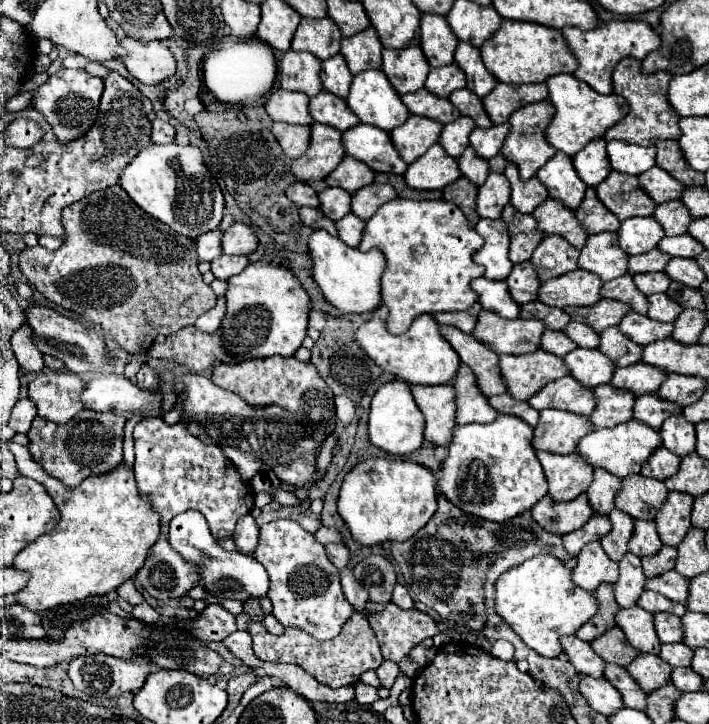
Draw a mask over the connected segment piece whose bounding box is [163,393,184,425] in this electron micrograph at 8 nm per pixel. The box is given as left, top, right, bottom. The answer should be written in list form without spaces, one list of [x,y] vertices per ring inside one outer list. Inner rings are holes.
[[[180,393],[178,396],[177,396],[177,403],[171,411],[169,411],[164,417],[164,421],[169,424],[169,425],[174,425],[176,424],[178,421],[180,421],[180,418],[181,418],[181,411],[182,411],[182,401],[184,398],[184,395],[183,393]]]

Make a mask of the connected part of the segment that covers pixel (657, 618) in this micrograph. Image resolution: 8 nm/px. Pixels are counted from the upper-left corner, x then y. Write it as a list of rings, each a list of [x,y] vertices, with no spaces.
[[[672,613],[654,615],[654,625],[662,643],[680,643],[682,641],[682,619]]]

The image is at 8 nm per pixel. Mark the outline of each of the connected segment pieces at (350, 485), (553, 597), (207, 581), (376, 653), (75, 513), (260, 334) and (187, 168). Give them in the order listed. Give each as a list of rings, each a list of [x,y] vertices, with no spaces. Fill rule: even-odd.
[[[368,457],[346,477],[338,497],[338,513],[362,545],[406,541],[422,529],[436,511],[436,479],[430,469],[402,459]]]
[[[538,555],[534,559],[528,559],[522,565],[500,575],[500,579],[496,581],[496,611],[498,611],[498,615],[522,637],[522,641],[530,649],[534,649],[542,657],[558,657],[564,651],[560,645],[560,637],[574,635],[586,621],[590,621],[590,617],[594,617],[596,609],[598,609],[598,599],[594,597],[594,593],[588,593],[588,591],[580,589],[578,585],[574,585],[572,571],[566,569],[562,565],[562,561],[552,555]]]
[[[184,511],[170,521],[170,545],[186,559],[194,561],[202,569],[202,585],[210,595],[246,601],[248,597],[264,597],[270,587],[266,569],[250,555],[238,551],[224,551],[212,537],[206,519],[198,511]]]
[[[249,598],[243,603],[243,608],[244,612],[252,618],[247,631],[252,635],[254,653],[260,661],[302,665],[302,669],[308,671],[322,685],[328,685],[334,689],[344,687],[344,685],[354,685],[354,683],[358,683],[358,677],[364,671],[370,671],[370,669],[376,671],[384,661],[384,657],[380,653],[378,639],[368,623],[368,619],[362,613],[354,613],[346,621],[346,625],[342,625],[342,633],[338,637],[328,639],[328,641],[318,641],[318,639],[310,637],[308,633],[304,633],[302,629],[286,629],[284,635],[268,633],[261,623],[264,614],[261,611],[258,598]],[[300,659],[302,659],[302,663],[298,663]]]
[[[8,441],[6,445],[16,457],[18,471],[42,483],[62,513],[62,519],[54,531],[40,535],[36,541],[24,547],[14,559],[16,569],[30,571],[30,581],[18,593],[18,603],[26,605],[32,611],[46,611],[62,603],[74,603],[74,601],[86,599],[88,595],[106,595],[114,591],[118,585],[122,585],[124,581],[132,579],[138,573],[138,569],[144,565],[150,547],[160,537],[160,517],[154,511],[148,497],[142,497],[138,493],[132,469],[122,461],[122,465],[114,469],[114,473],[108,473],[106,477],[88,477],[76,489],[70,489],[62,485],[58,479],[48,477],[48,473],[40,465],[36,465],[36,461],[32,461],[26,447],[16,445],[14,441]]]
[[[268,261],[250,263],[242,273],[228,279],[226,317],[222,319],[226,349],[238,363],[258,357],[290,357],[302,345],[308,329],[310,297],[298,277],[280,265]]]
[[[150,143],[146,149],[142,149],[132,163],[122,171],[120,175],[120,187],[130,195],[130,199],[142,207],[146,213],[156,217],[158,221],[170,225],[176,233],[186,235],[186,237],[200,237],[202,233],[218,229],[224,213],[224,195],[208,167],[204,165],[202,151],[194,145],[178,145],[178,143],[168,143],[168,145],[156,145]]]

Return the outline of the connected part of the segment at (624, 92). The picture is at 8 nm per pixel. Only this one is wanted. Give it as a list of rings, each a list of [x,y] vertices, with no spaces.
[[[622,59],[618,63],[618,67],[614,69],[614,93],[622,95],[628,103],[630,103],[630,111],[628,115],[618,121],[608,133],[606,133],[606,141],[610,139],[622,139],[628,143],[636,143],[636,145],[656,145],[658,141],[664,139],[678,139],[682,133],[678,129],[678,113],[674,113],[674,107],[670,105],[670,101],[666,99],[666,89],[670,85],[672,75],[666,71],[658,71],[658,73],[642,73],[642,61],[638,59]]]

